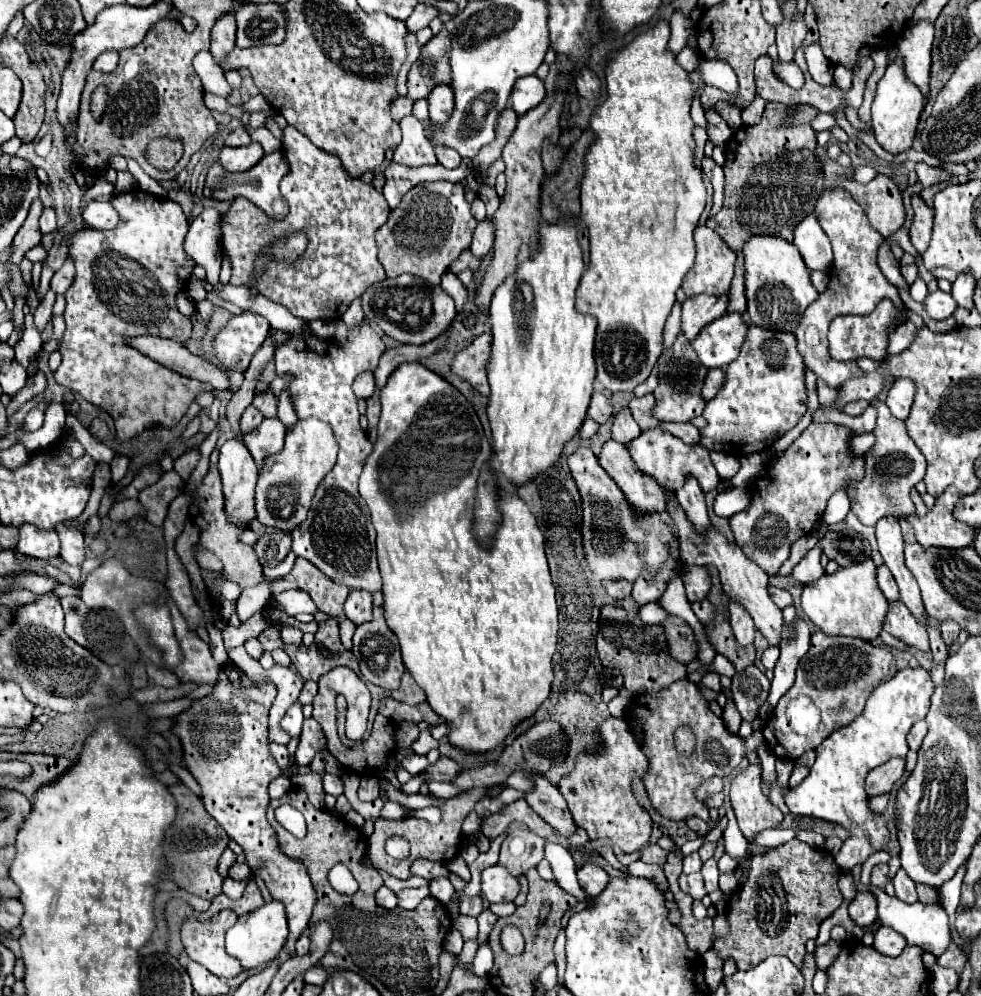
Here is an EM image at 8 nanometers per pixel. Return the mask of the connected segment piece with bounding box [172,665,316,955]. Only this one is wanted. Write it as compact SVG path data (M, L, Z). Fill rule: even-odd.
M222 667L216 691L196 699L190 709L176 717L174 733L184 745L184 763L196 777L204 793L206 811L224 827L246 855L246 863L254 875L262 877L270 895L286 905L290 935L286 947L294 955L294 943L308 927L316 905L316 893L308 871L298 859L286 857L276 839L276 831L266 819L268 783L282 775L274 757L268 751L268 709L274 701L276 687L272 683L252 683L238 667Z

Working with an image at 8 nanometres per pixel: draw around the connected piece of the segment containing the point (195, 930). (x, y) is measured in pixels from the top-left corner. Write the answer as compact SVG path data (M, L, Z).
M226 909L212 921L200 923L196 919L188 919L182 925L182 943L188 957L204 965L220 979L230 979L242 973L240 961L232 959L224 947L224 935L236 923L236 919L236 913Z

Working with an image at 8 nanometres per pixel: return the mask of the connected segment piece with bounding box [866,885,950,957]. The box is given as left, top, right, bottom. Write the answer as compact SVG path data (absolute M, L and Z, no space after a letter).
M868 885L868 891L872 891L876 895L876 903L878 903L878 921L884 927L892 927L894 931L898 931L900 935L906 937L906 941L910 945L918 945L924 951L932 953L932 955L942 955L942 951L948 947L950 943L950 927L948 927L948 915L944 911L944 907L940 903L932 903L932 905L924 905L924 903L914 903L908 905L904 901L898 901L890 895L886 895L882 889Z

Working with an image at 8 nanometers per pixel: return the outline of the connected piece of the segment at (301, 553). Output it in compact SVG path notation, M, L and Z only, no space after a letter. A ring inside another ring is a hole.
M190 275L188 283L202 283L206 293L216 293L224 301L232 301L242 309L264 315L272 327L282 329L288 335L288 339L276 349L276 375L290 379L286 391L290 393L298 419L316 417L330 423L340 445L338 461L316 489L306 521L292 531L292 551L296 553L296 557L312 561L312 565L324 571L324 575L328 575L328 579L332 579L334 583L346 585L350 589L364 589L370 593L380 591L382 579L378 573L374 545L376 531L370 521L370 511L358 493L358 477L362 473L364 459L372 451L372 443L360 429L352 383L360 373L374 371L378 367L378 361L386 351L382 337L366 321L362 321L358 327L348 329L348 337L344 343L318 339L312 333L308 321L292 315L286 307L272 303L264 295L256 293L250 297L248 289L244 287L234 287L230 283L210 285L206 279L198 279L196 275Z

